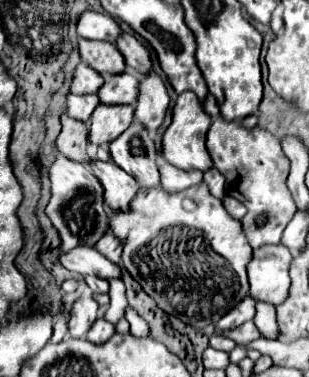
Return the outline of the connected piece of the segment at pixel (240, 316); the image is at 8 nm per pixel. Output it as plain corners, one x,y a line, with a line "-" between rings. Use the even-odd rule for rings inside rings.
247,296
241,304
237,304
237,308
233,308
231,312
227,312
219,322
217,322
217,328
219,330
231,330
231,328
237,328
241,326
243,322
251,320
255,316
255,302

